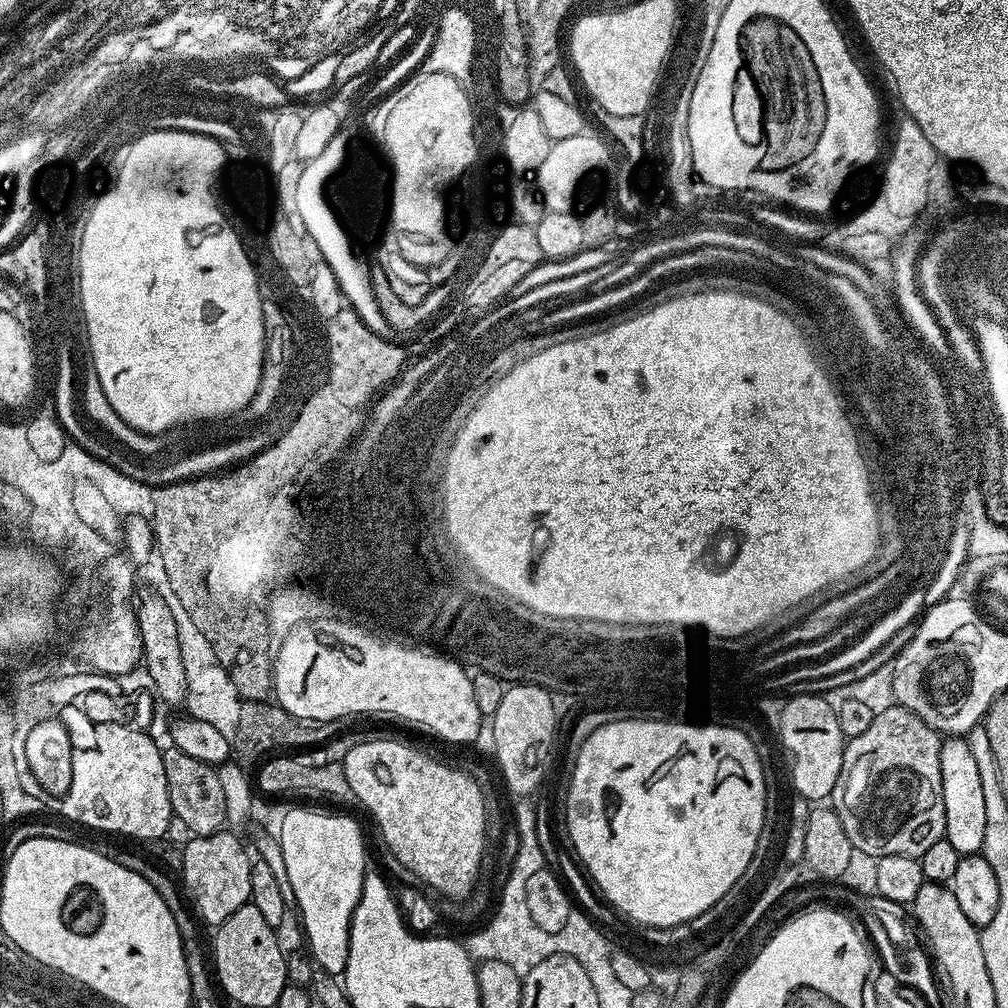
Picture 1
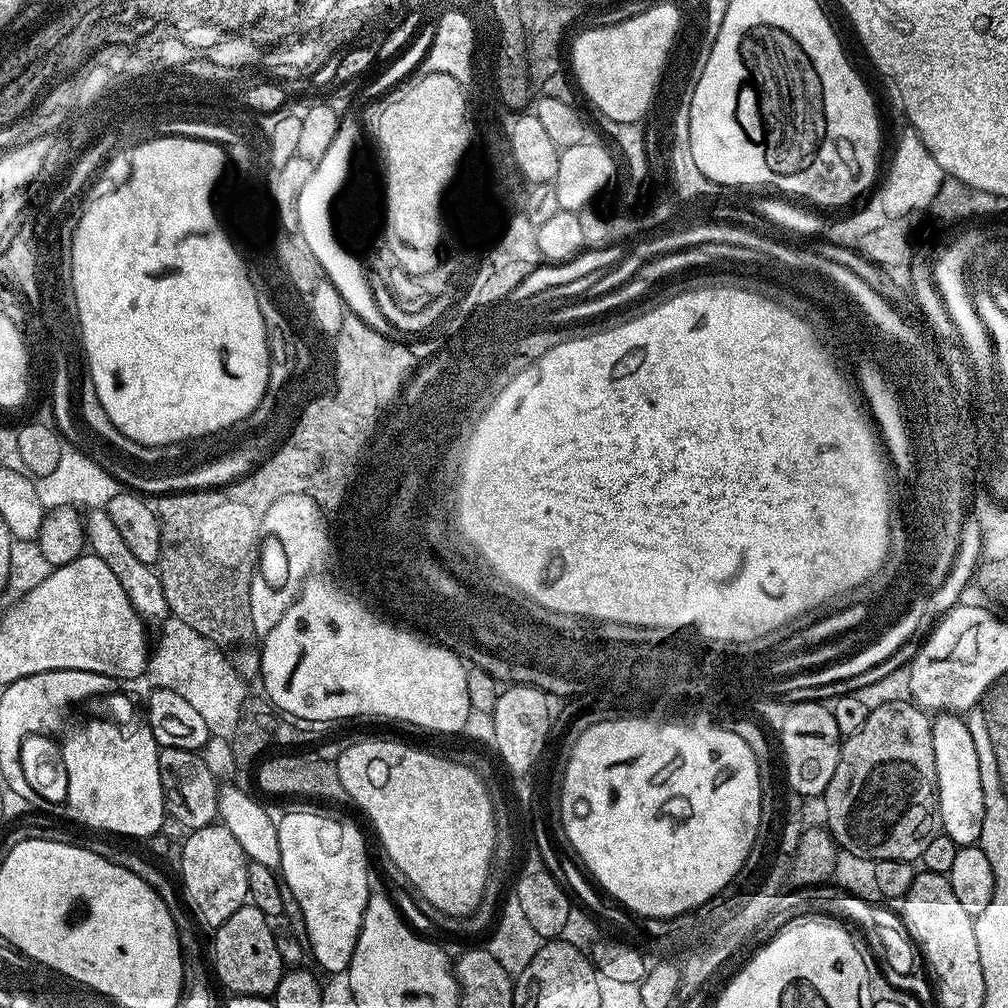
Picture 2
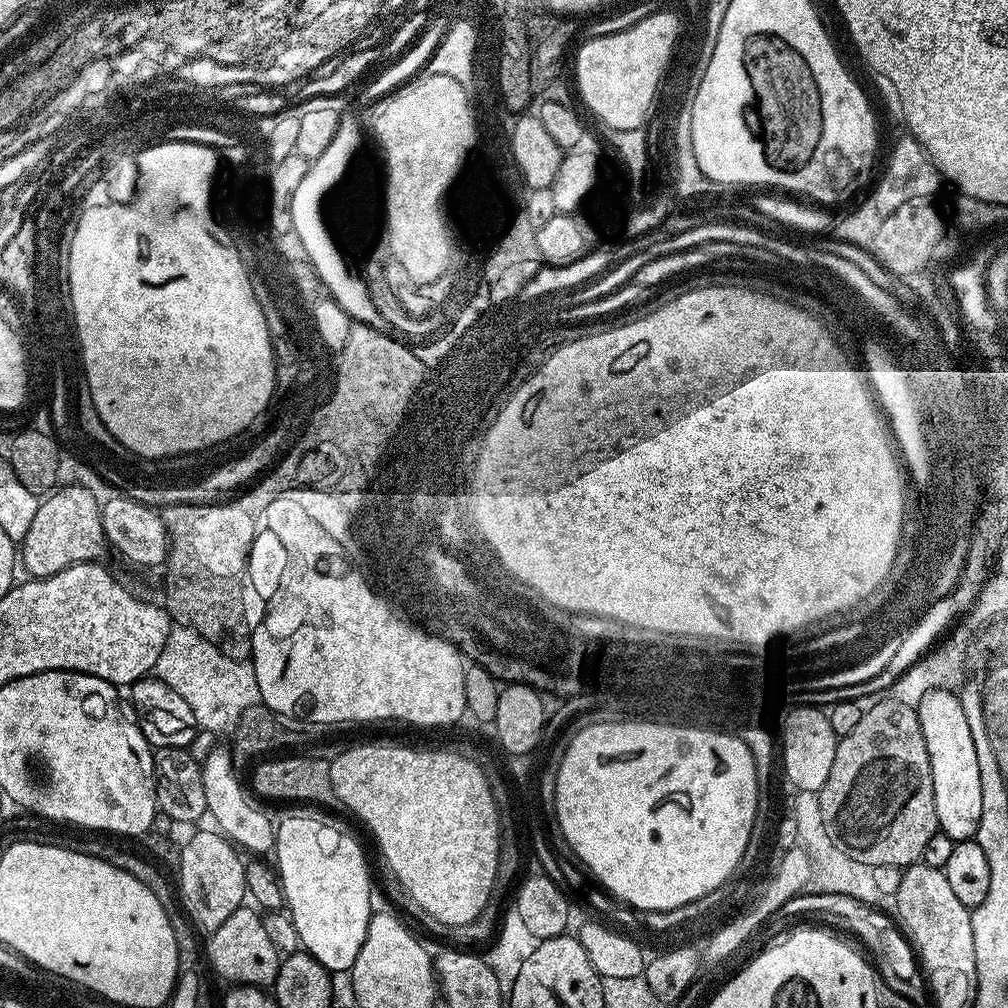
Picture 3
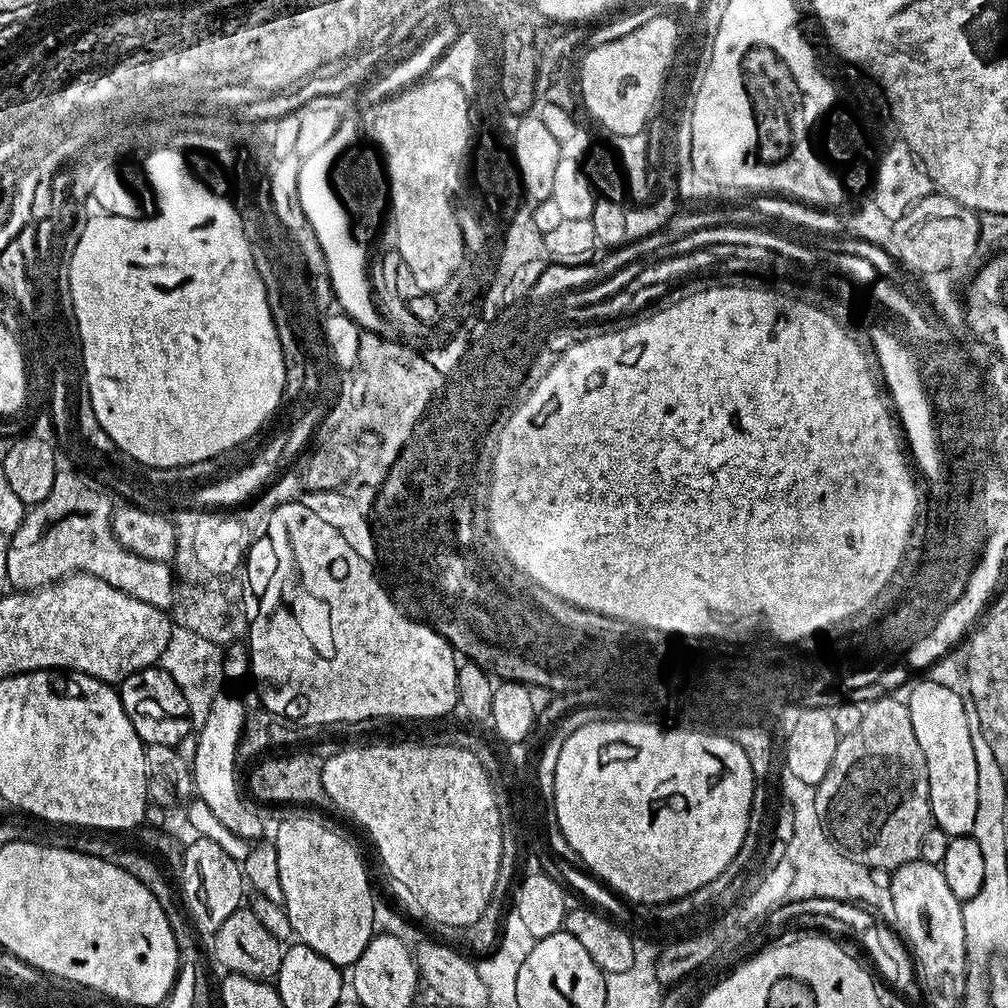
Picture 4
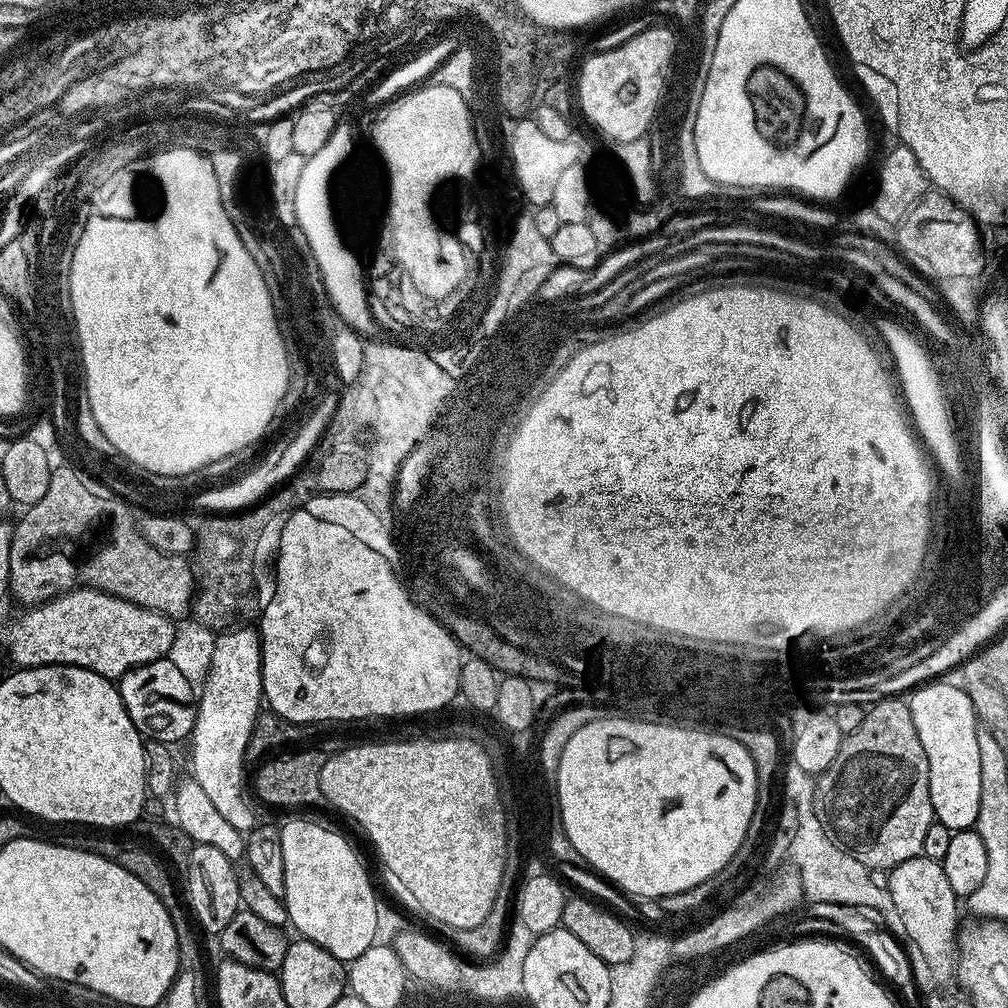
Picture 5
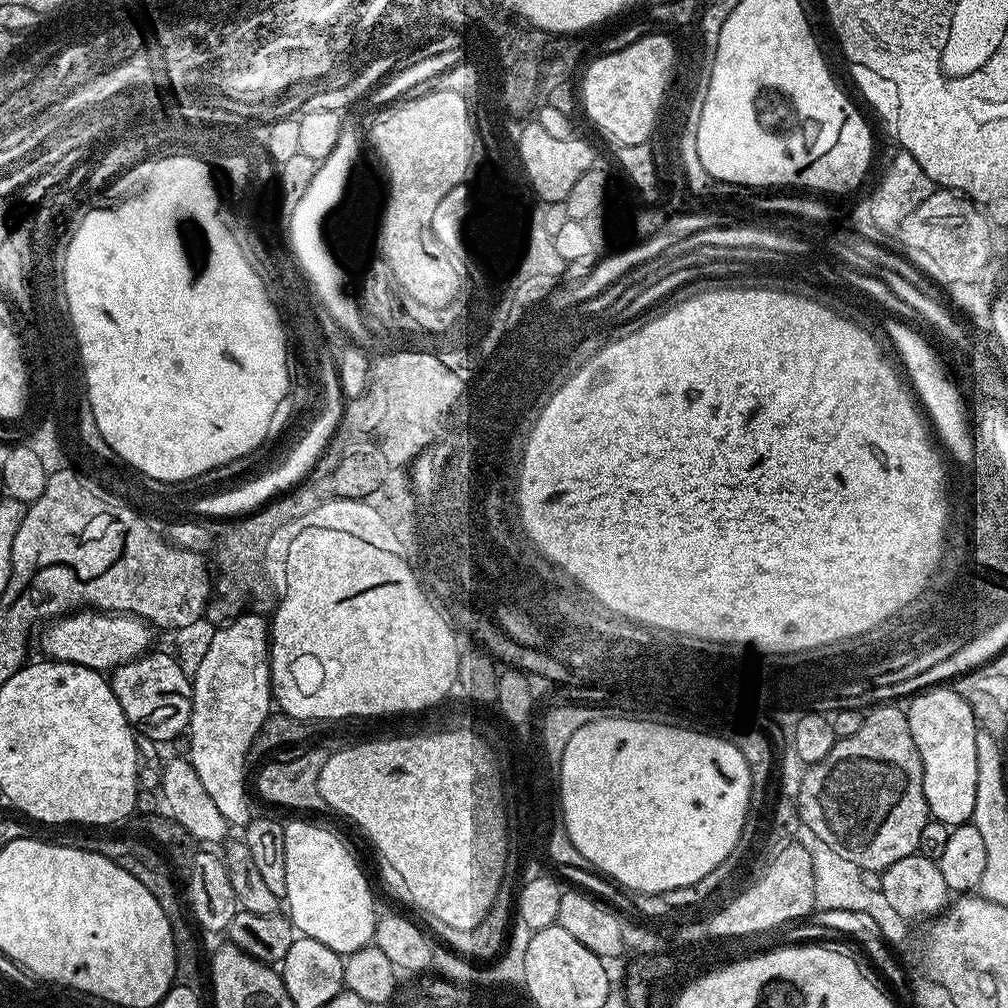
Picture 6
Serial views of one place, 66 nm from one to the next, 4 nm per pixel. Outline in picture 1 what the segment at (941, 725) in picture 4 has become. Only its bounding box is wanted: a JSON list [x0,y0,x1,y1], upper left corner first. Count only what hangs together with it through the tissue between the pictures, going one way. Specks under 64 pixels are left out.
[940,738,986,856]

